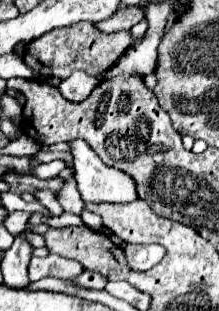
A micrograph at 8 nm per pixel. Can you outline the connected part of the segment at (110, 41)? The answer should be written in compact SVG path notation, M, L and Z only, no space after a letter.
M77 22L73 26L47 32L45 36L39 36L37 40L29 42L25 50L25 64L43 78L57 76L63 80L73 70L85 70L91 76L99 76L109 66L113 66L125 54L125 50L133 44L135 40L131 38L131 32L127 30L105 34L93 22Z

